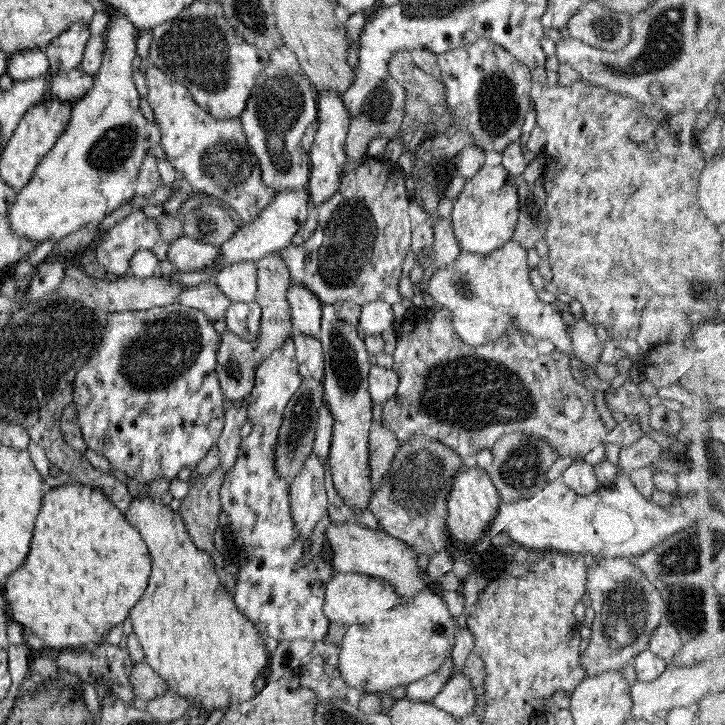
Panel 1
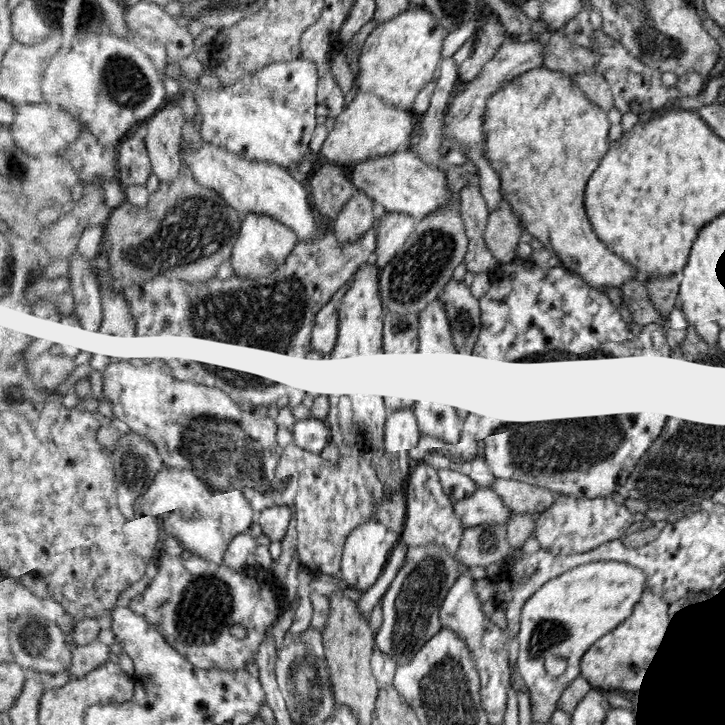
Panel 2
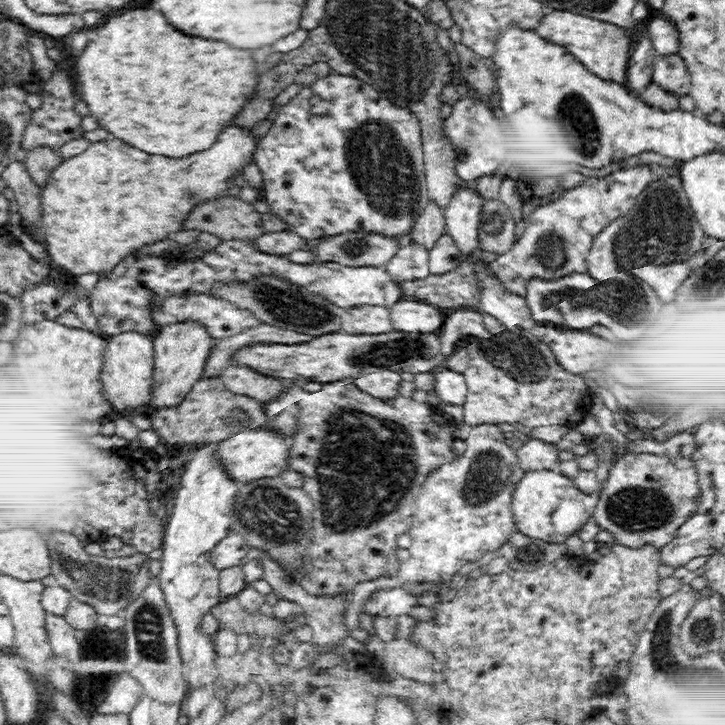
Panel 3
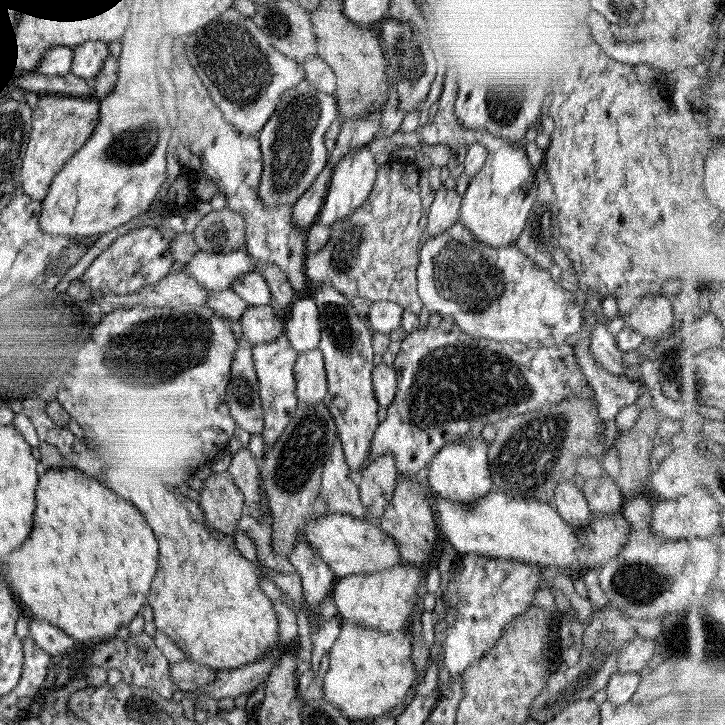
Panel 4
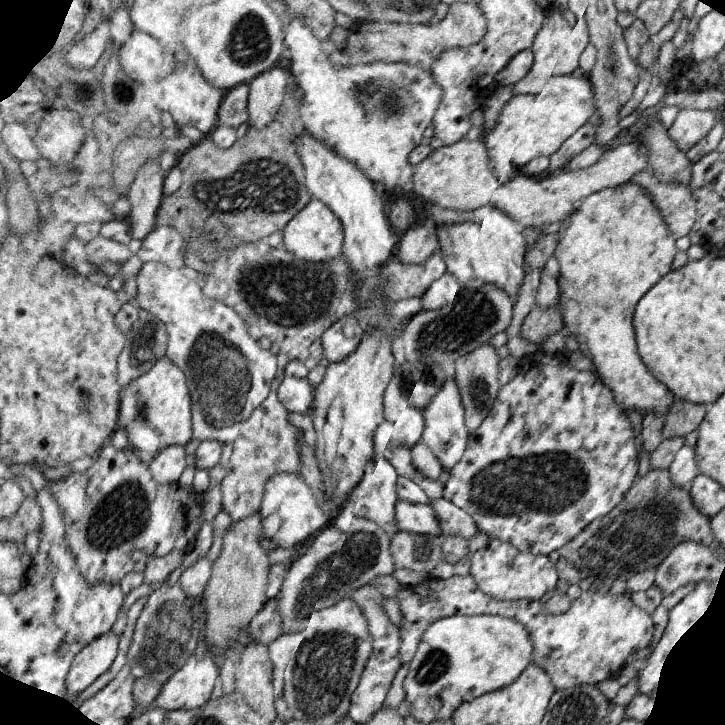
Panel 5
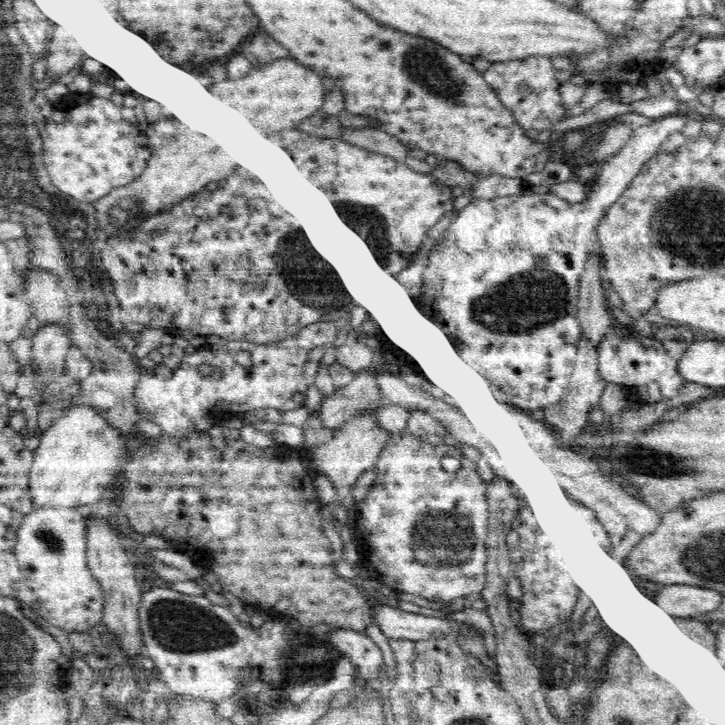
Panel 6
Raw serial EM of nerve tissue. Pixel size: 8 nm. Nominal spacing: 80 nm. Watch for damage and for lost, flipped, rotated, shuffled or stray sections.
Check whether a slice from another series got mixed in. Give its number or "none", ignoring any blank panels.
6

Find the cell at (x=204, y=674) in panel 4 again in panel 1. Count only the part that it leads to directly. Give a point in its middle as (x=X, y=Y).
(x=146, y=683)

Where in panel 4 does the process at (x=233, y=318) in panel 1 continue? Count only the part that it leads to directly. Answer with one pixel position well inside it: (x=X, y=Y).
(x=261, y=324)

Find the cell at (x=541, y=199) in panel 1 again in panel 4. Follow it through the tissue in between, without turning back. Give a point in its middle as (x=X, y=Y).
(x=539, y=237)

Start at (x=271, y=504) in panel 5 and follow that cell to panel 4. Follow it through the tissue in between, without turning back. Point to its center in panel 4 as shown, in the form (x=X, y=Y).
(x=352, y=181)

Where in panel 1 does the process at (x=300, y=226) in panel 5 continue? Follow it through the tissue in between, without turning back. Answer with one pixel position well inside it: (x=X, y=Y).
(x=474, y=501)

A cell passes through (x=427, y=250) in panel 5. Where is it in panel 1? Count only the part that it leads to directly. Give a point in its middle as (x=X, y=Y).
(x=383, y=444)

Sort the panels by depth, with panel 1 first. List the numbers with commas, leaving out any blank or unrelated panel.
1, 3, 4, 2, 5

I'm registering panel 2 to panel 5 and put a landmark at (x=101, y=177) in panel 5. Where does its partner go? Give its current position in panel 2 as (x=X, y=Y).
(x=31, y=274)

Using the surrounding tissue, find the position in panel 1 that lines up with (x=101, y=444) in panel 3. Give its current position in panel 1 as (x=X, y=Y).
(x=462, y=604)

